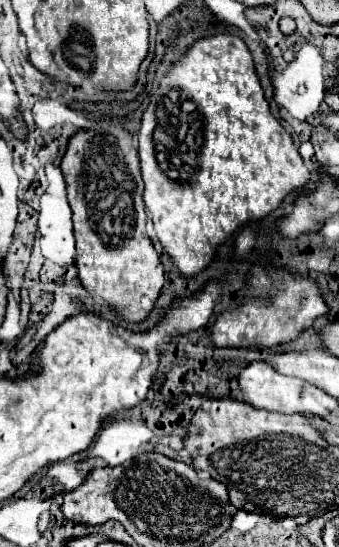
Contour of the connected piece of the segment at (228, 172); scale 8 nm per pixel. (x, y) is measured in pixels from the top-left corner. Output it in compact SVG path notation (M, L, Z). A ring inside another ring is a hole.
M228 32L198 38L168 68L144 110L138 140L140 168L146 184L144 204L152 214L158 240L182 276L194 276L204 270L218 244L270 214L288 192L302 188L310 180L298 146L270 112L248 46Z

